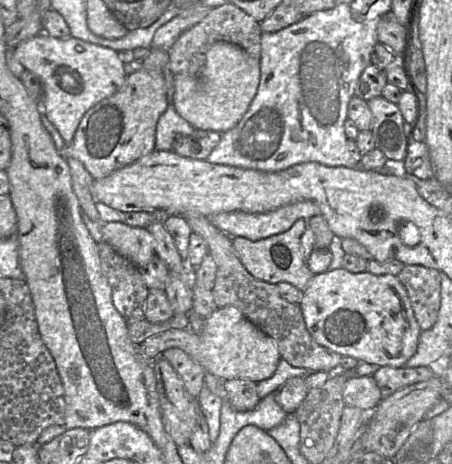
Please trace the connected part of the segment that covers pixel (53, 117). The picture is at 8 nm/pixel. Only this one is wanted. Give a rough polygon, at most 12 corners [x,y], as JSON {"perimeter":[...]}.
{"perimeter":[[41,33],[15,59],[39,77],[66,145],[127,77],[118,52]]}

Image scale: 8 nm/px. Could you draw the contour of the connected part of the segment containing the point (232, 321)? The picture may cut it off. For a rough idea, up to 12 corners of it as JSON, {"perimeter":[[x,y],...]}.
{"perimeter":[[235,306],[200,333],[169,329],[138,347],[148,359],[179,348],[221,380],[270,378],[273,340]]}

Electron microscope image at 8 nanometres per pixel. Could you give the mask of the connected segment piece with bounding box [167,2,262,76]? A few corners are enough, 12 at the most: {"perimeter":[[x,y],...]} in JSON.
{"perimeter":[[232,3],[211,8],[167,51],[173,75],[197,76],[208,48],[260,57],[260,24]]}

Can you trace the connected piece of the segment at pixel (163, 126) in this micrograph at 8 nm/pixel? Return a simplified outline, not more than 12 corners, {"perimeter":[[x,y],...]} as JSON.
{"perimeter":[[172,99],[156,123],[155,150],[172,150],[174,138],[195,128]]}

